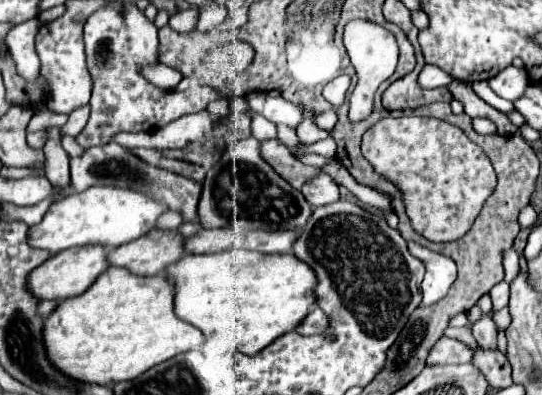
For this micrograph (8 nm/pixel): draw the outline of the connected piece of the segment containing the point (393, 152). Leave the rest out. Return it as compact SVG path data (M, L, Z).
M381 119L363 135L361 149L375 171L405 193L413 229L429 241L455 241L463 237L497 183L483 149L471 143L459 127L439 119Z

